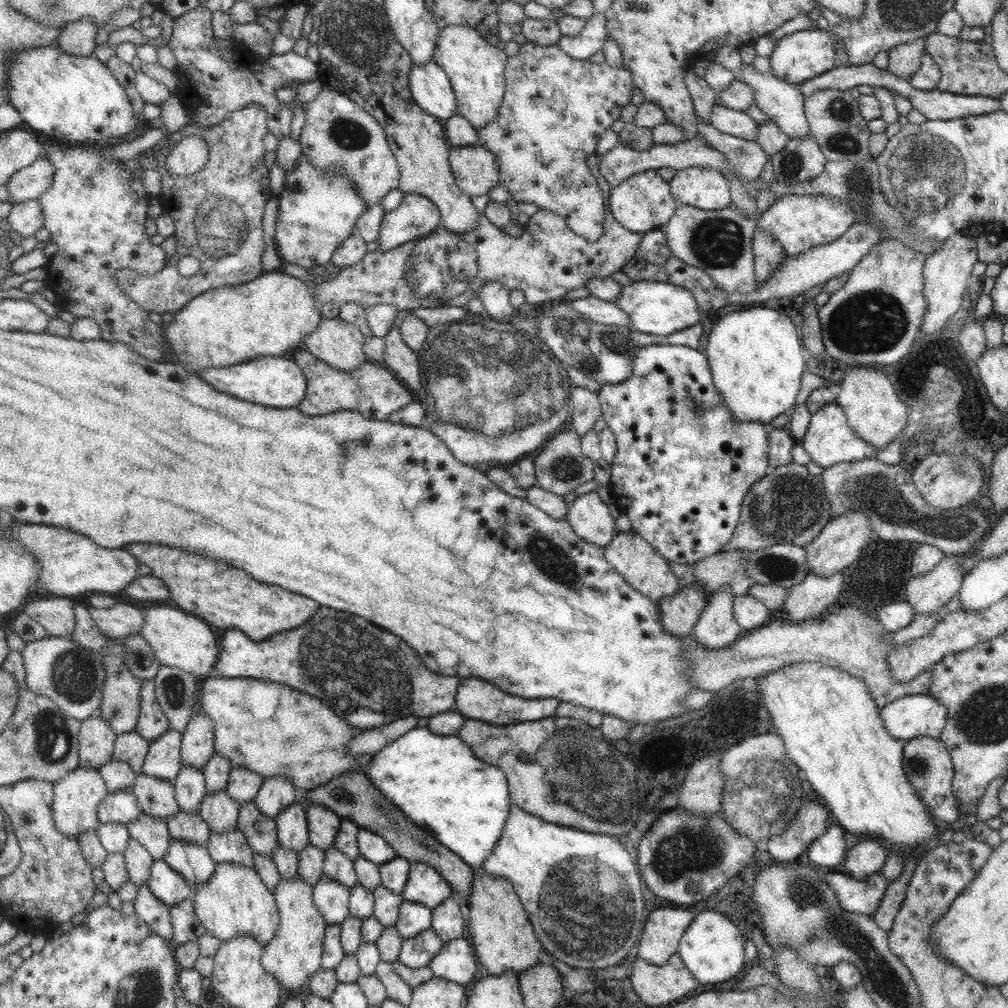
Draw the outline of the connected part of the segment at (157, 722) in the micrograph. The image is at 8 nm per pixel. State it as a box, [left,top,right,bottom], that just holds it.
[137,679,171,742]

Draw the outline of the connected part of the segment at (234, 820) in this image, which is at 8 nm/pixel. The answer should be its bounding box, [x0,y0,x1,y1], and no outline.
[199,790,242,833]

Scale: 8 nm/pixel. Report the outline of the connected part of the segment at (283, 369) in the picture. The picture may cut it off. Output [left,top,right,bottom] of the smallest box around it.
[200,356,307,408]

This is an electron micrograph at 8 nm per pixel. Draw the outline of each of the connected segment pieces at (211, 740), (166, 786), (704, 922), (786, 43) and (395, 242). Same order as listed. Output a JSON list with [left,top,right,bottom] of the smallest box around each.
[[182,713,216,770],[132,774,182,820],[676,910,743,986],[769,30,835,86],[378,194,442,252]]

